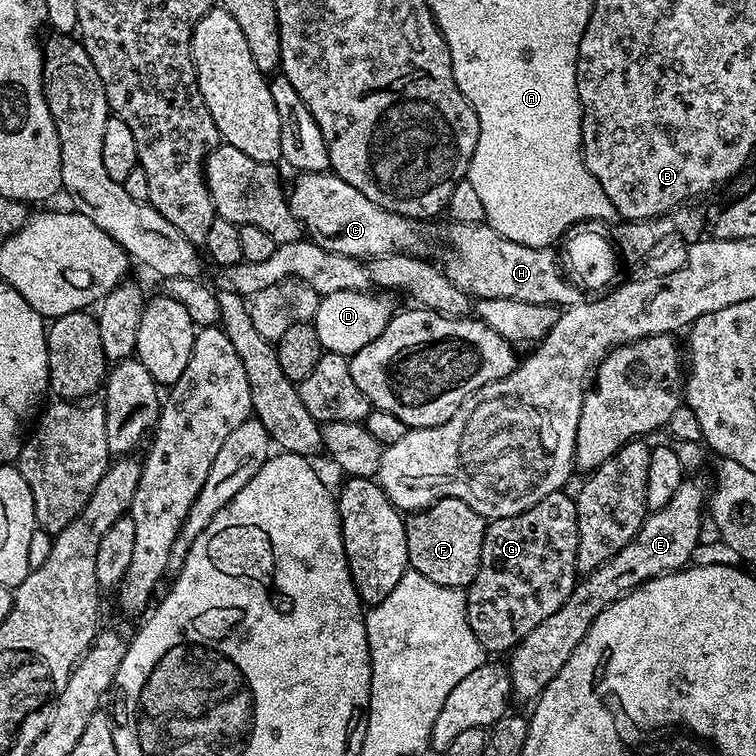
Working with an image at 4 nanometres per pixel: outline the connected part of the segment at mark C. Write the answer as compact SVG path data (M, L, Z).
M302 172L287 193L290 210L300 219L307 239L331 252L357 258L386 255L427 257L428 228L423 219L394 214L354 190L350 182L326 172Z

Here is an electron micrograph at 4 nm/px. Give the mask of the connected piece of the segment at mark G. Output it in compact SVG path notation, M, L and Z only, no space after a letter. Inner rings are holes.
M561 490L554 494L546 494L546 498L542 498L542 502L538 502L534 506L530 506L522 514L514 514L510 518L502 518L501 520L493 520L485 527L484 541L482 542L482 558L478 566L478 574L474 578L474 582L466 590L468 601L466 602L466 614L470 622L470 630L474 630L474 638L478 638L478 642L483 646L485 653L504 652L516 647L522 638L526 638L526 634L530 634L530 630L534 630L534 626L538 626L538 622L546 622L546 618L550 618L550 614L554 614L554 610L558 610L562 606L562 602L566 602L566 598L570 598L570 594L576 588L578 573L576 570L576 555L578 554L578 522L576 521L576 502L571 495L567 496L567 491Z

